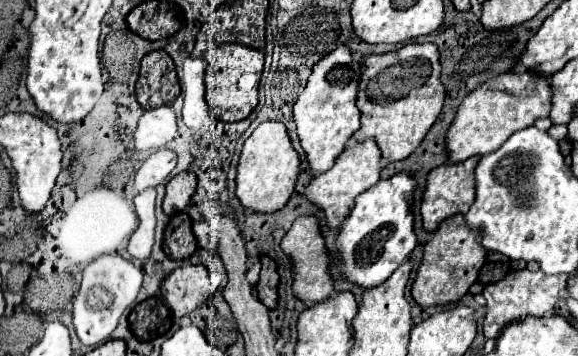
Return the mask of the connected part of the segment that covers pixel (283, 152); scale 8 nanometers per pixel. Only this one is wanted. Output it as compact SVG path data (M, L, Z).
M263 121L245 141L237 165L237 197L245 209L259 213L279 211L295 191L299 175L299 153L293 149L287 129L281 121Z

